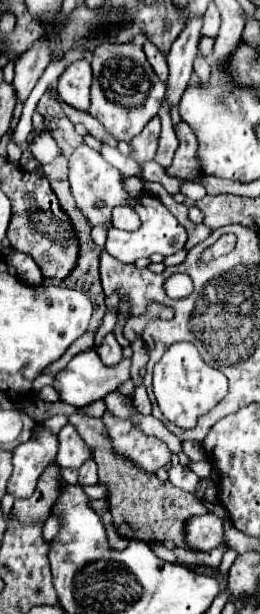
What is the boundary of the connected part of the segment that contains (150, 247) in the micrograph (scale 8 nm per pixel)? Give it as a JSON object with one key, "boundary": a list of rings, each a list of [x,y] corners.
{"boundary":[[[139,193],[135,197],[135,211],[141,217],[141,227],[137,231],[119,231],[115,227],[109,229],[109,237],[107,237],[107,253],[111,257],[115,257],[121,263],[133,263],[139,257],[149,257],[153,253],[161,253],[161,255],[173,255],[175,251],[179,251],[185,241],[187,241],[187,231],[185,227],[175,219],[175,215],[151,193]]]}

